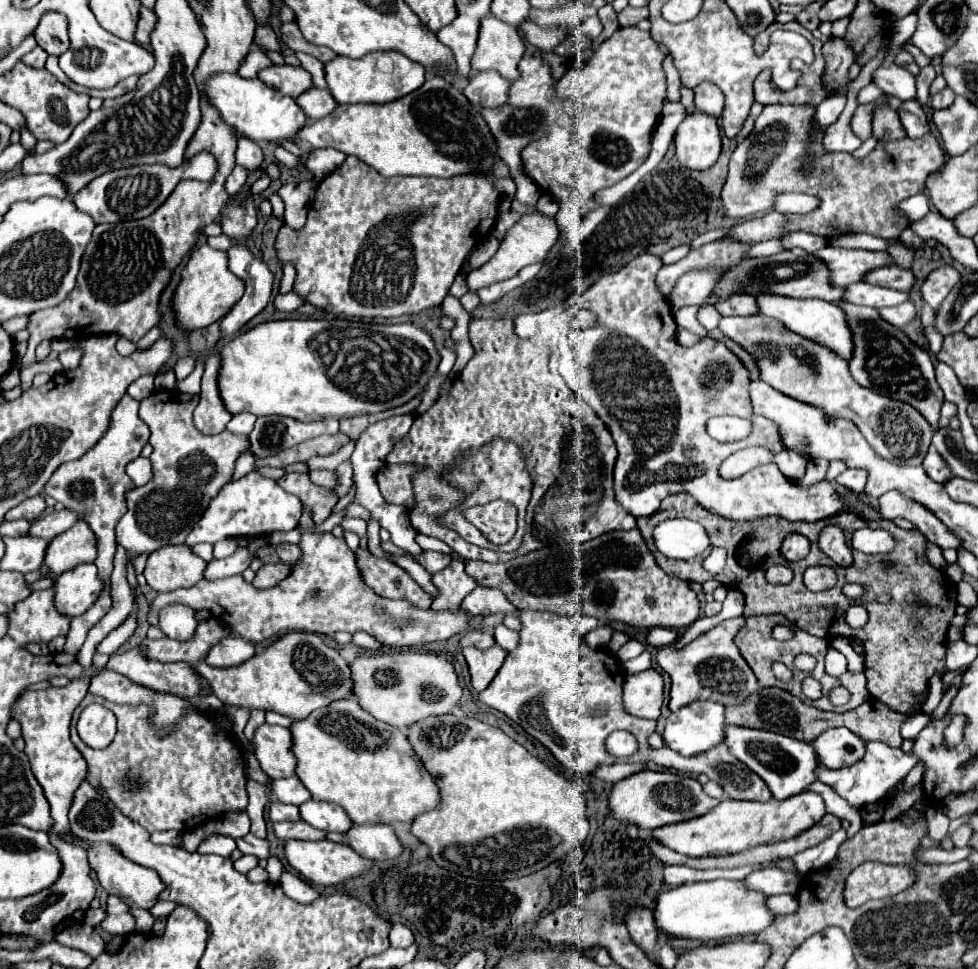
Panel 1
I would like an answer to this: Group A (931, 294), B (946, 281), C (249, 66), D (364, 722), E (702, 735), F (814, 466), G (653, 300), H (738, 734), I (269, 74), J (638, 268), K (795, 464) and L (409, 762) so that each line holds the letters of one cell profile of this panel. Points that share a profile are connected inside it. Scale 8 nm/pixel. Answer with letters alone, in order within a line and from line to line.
A B
C
D L
E
F
G J
H
I
K

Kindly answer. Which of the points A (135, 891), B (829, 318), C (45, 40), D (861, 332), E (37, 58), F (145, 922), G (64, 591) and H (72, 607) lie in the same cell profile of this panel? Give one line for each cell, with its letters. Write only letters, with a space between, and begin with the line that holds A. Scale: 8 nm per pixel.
A
B
C
D
E
F
G H

